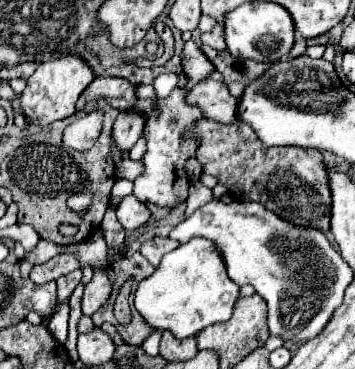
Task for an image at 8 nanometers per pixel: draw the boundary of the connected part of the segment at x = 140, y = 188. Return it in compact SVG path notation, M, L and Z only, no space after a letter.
M174 88L174 92L168 96L168 100L158 100L158 108L160 108L160 116L154 116L152 112L152 104L148 100L138 100L134 112L142 112L146 116L146 128L144 128L144 136L146 136L146 154L142 156L142 162L146 166L144 174L138 176L134 180L134 196L138 196L138 200L142 202L152 202L156 206L166 206L166 208L174 208L180 202L186 200L188 196L188 176L184 170L184 162L186 158L194 156L198 142L194 140L184 140L182 142L182 134L194 124L194 120L202 118L202 114L196 108L190 108L184 102L186 96L186 88Z

